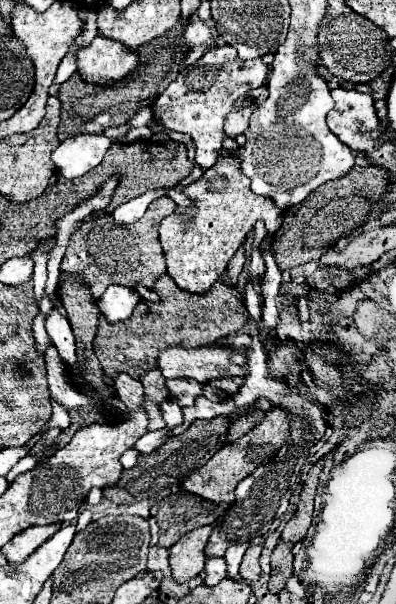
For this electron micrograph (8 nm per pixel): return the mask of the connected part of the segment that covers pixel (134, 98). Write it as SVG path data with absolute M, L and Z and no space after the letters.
M181 17L181 21L167 31L165 35L153 39L151 43L137 47L139 55L139 67L125 79L111 83L111 85L99 85L99 83L87 83L79 73L73 73L59 89L59 101L61 101L61 125L59 125L59 141L65 141L71 135L99 135L109 127L119 127L127 123L139 109L149 107L155 103L155 99L165 91L165 87L177 79L177 75L185 69L185 57L189 53L189 47L181 43L181 31L185 31L187 19Z

